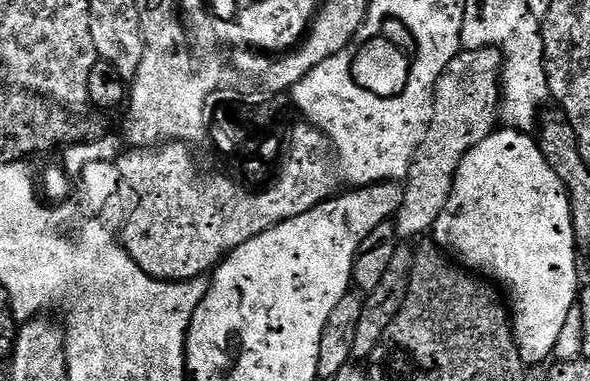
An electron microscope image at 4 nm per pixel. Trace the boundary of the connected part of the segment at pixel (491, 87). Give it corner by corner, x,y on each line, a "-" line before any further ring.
469,48
460,51
453,62
441,74
435,87
435,101
431,111
431,121
427,127
425,138
415,152
411,169
405,183
402,185
403,201
399,203
399,211
393,217
395,231
400,237
415,236
419,238
426,230
434,229
441,210
445,210
445,202
449,202
449,194
453,190
453,182
457,170
461,166
463,156
473,150
485,138
496,131
501,120
501,73
503,70
503,54
496,48

